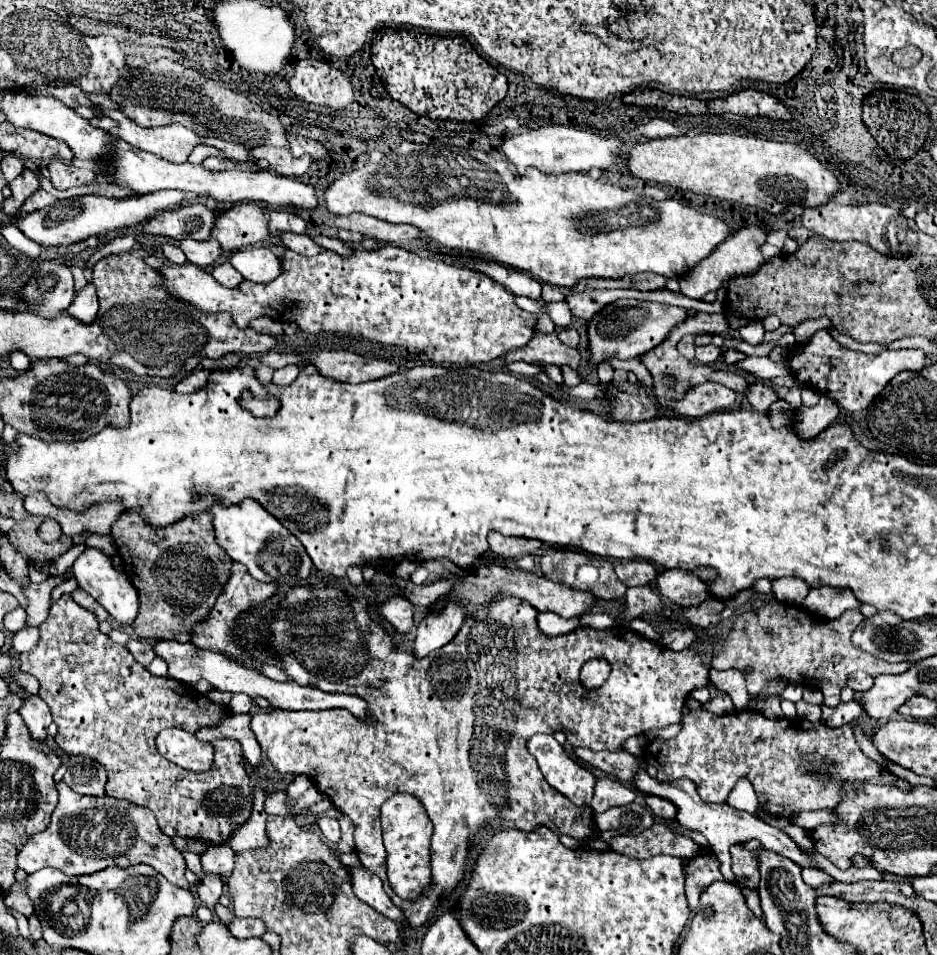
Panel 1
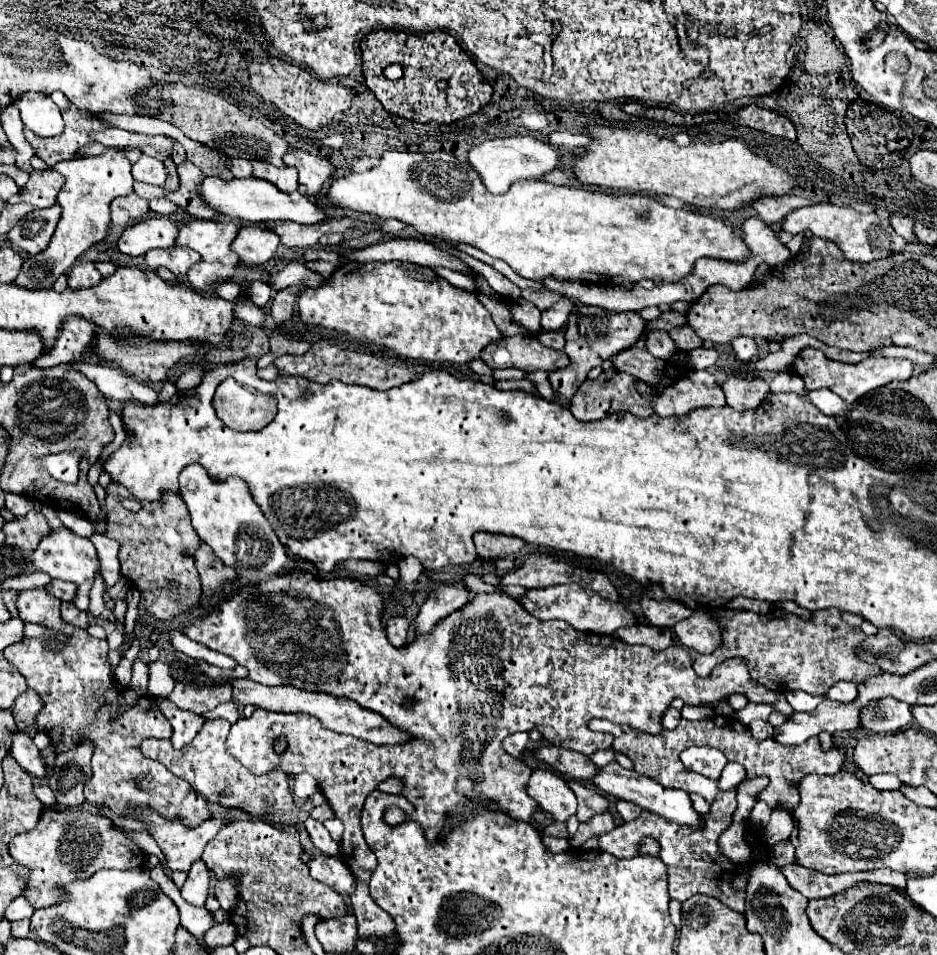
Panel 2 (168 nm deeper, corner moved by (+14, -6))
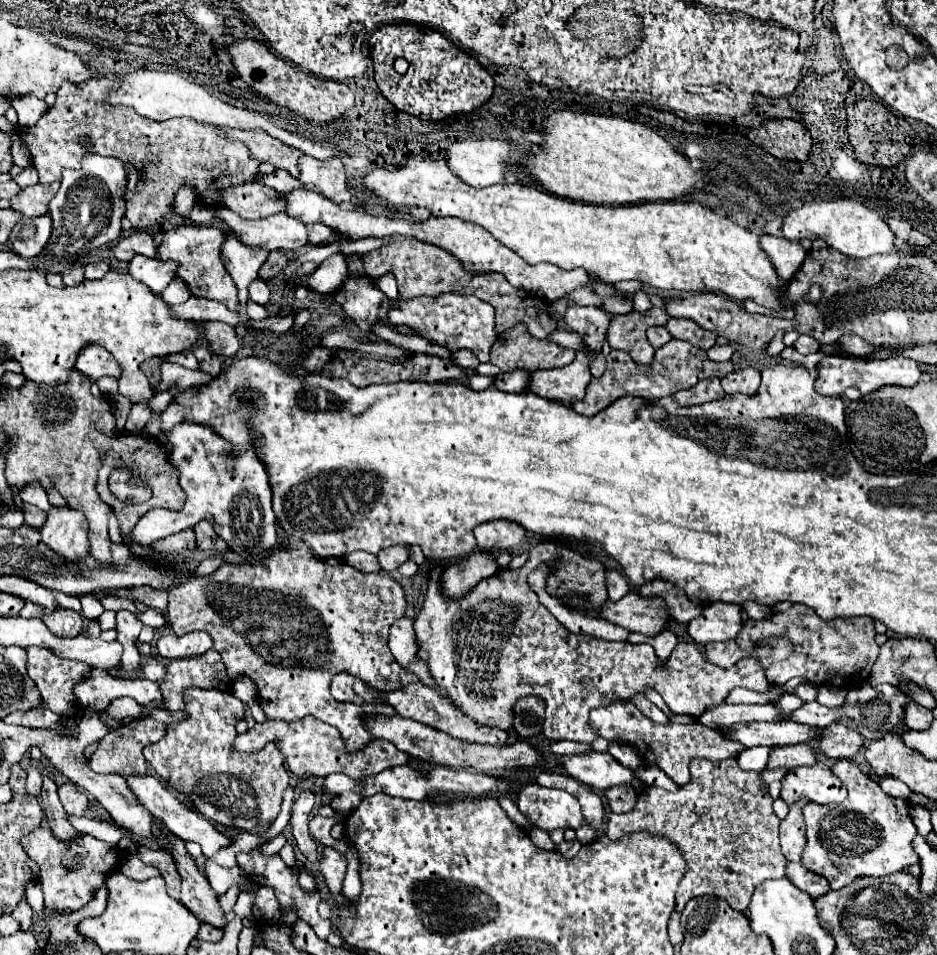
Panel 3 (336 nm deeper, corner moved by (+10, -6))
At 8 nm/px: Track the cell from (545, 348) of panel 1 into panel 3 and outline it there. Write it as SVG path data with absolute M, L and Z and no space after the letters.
M514 325L504 333L498 335L490 351L490 363L500 367L500 371L556 369L566 367L576 357L576 351L572 349L564 349L548 339L532 337L526 325Z

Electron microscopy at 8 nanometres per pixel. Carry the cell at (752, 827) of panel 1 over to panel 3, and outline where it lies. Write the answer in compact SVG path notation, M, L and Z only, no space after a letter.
M590 751L584 755L560 755L558 763L566 775L600 791L606 791L616 783L630 783L636 789L642 787L634 773L622 767L610 753Z

